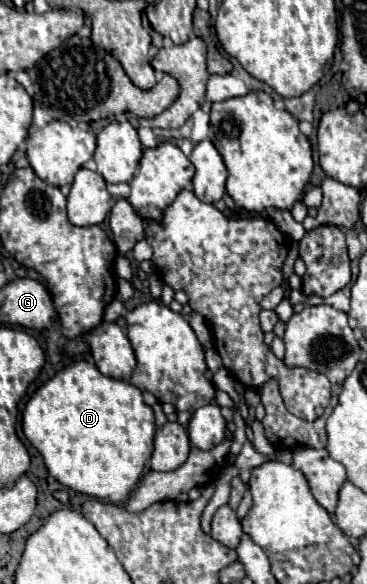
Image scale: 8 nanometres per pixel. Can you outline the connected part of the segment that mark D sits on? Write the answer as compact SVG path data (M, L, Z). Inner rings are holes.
M88 361L72 363L36 389L22 411L22 429L26 439L44 457L44 463L56 481L108 503L124 503L130 497L152 455L156 431L154 413L142 401L142 391L132 383L102 375L98 367Z

